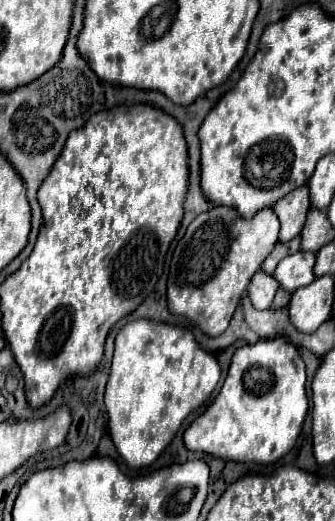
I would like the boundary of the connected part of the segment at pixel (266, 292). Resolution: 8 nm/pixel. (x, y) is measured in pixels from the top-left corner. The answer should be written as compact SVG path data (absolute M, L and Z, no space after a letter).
M257 271L249 283L247 293L249 293L249 299L255 309L269 309L277 289L279 289L279 283L275 281L275 277L271 277L263 271Z

